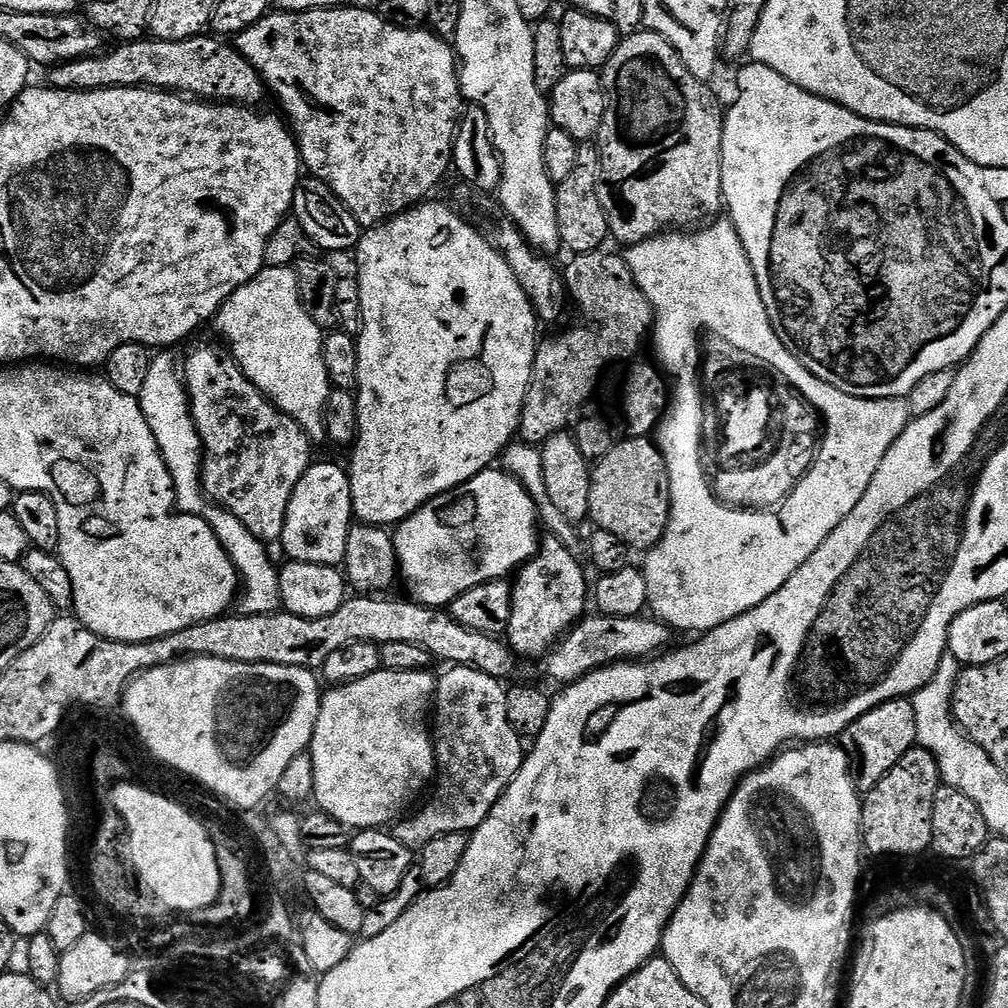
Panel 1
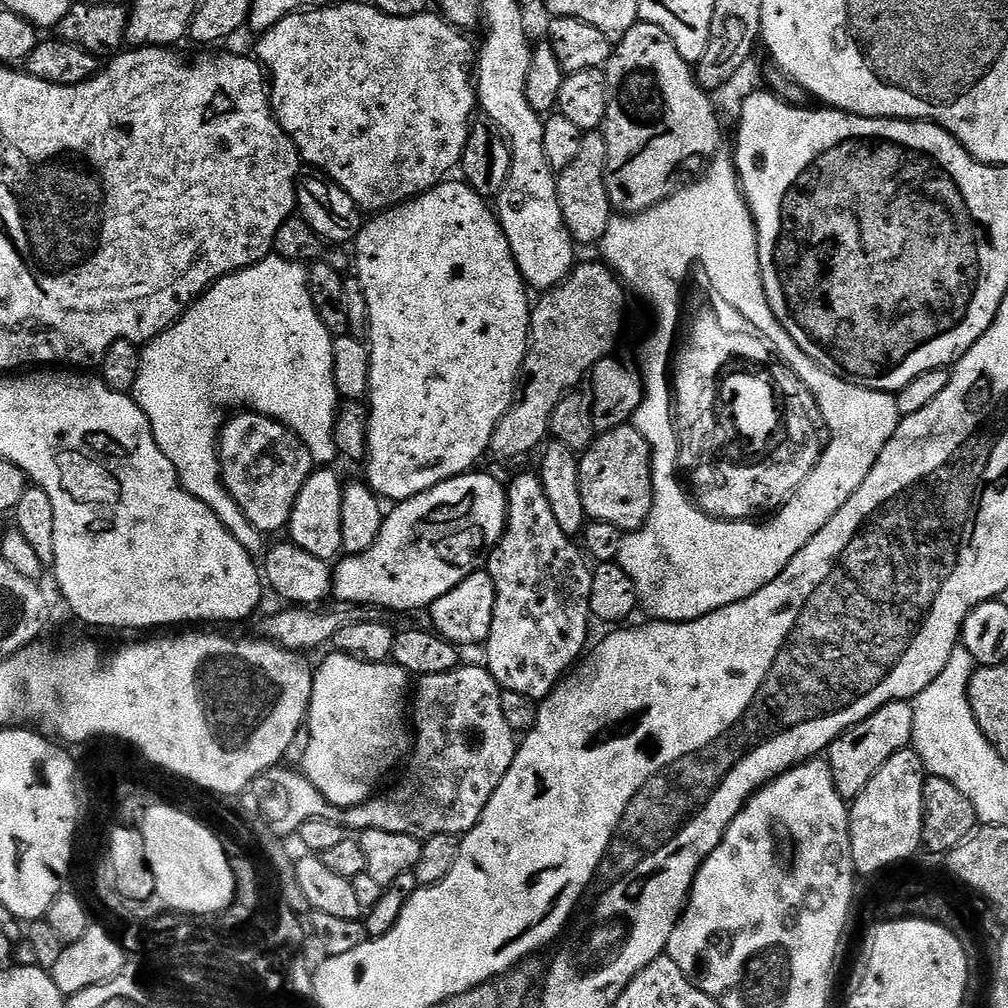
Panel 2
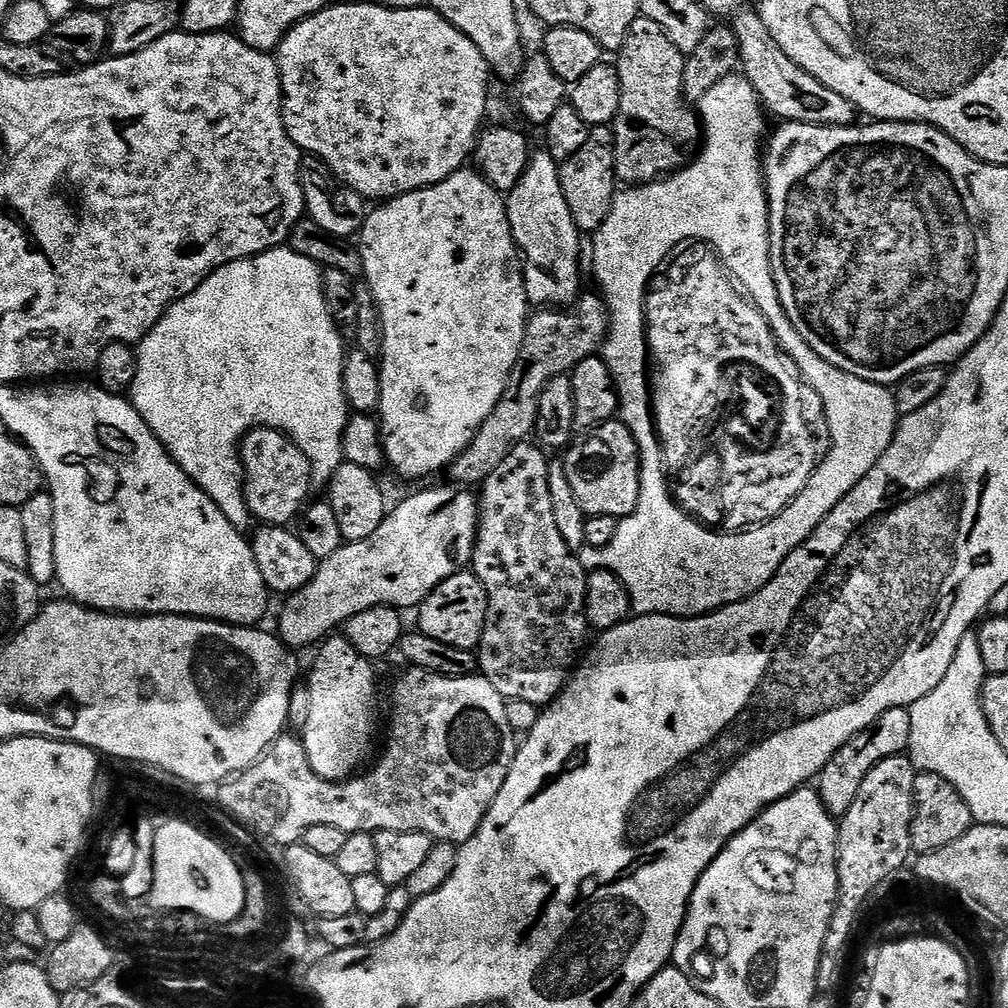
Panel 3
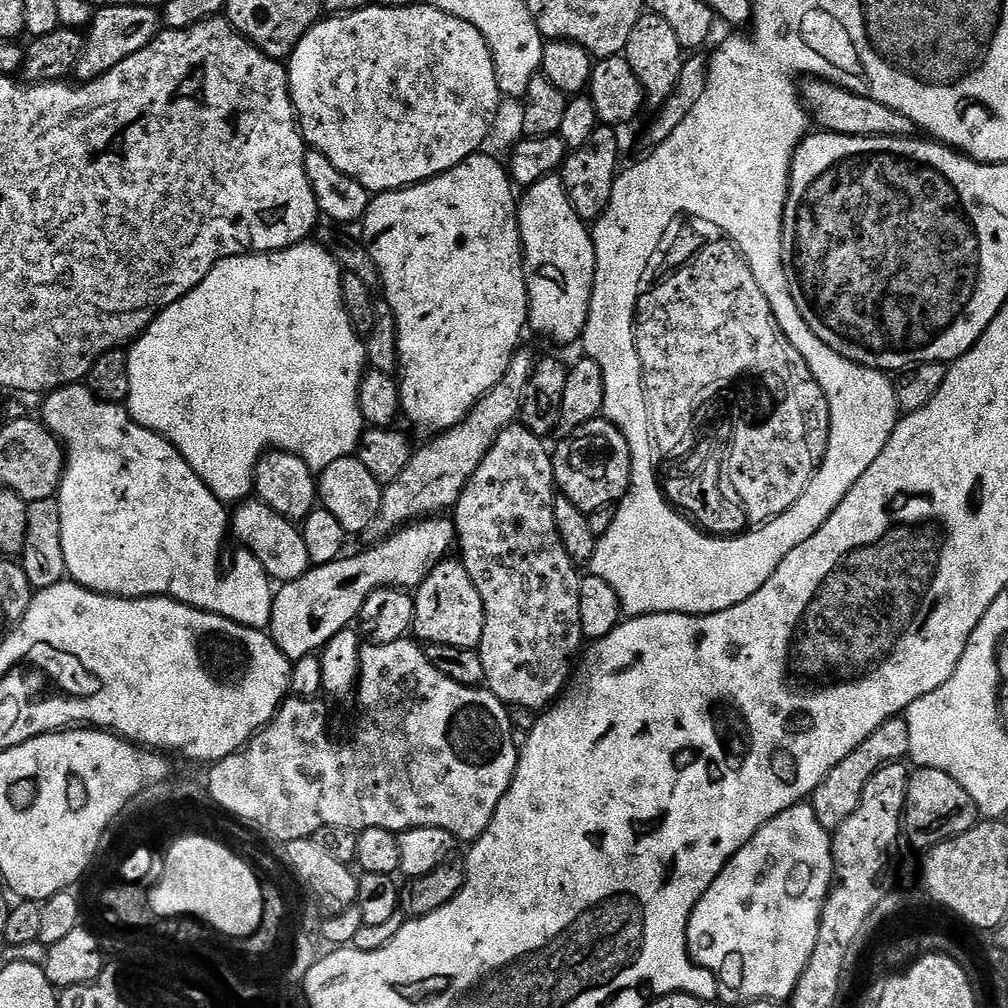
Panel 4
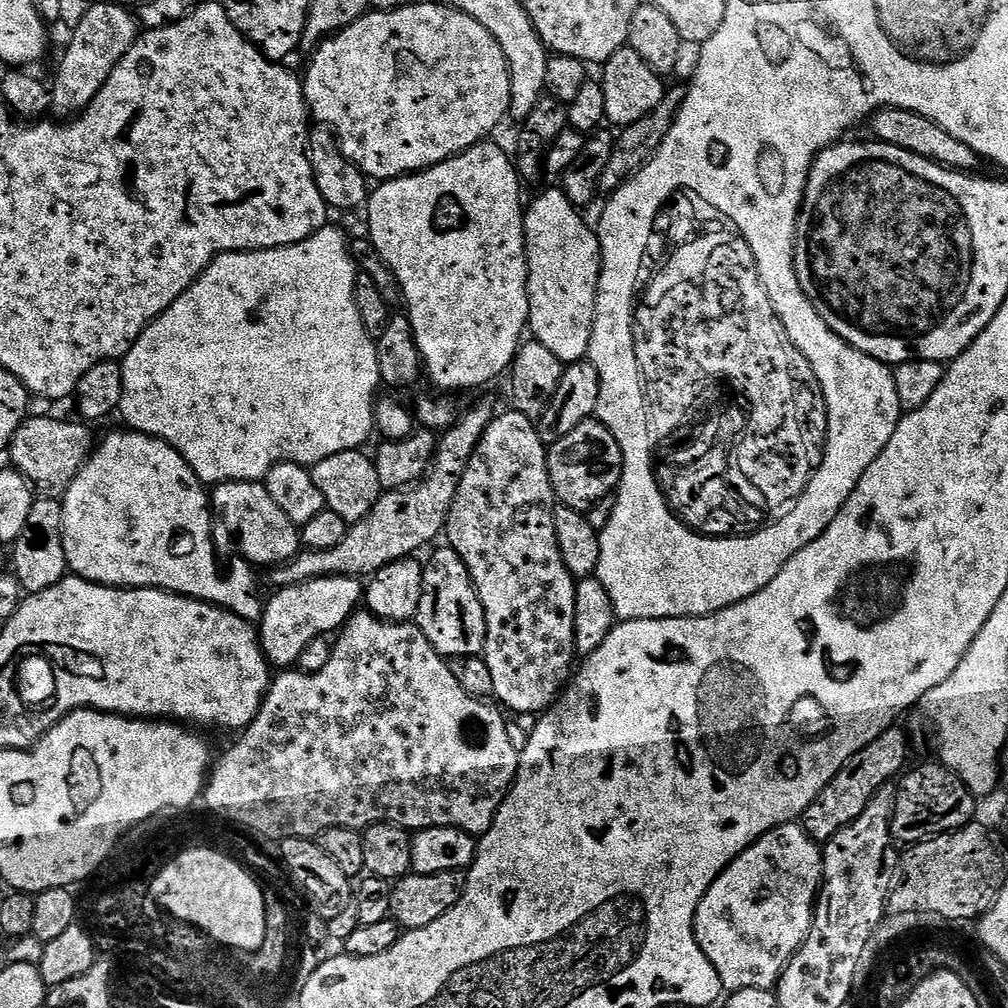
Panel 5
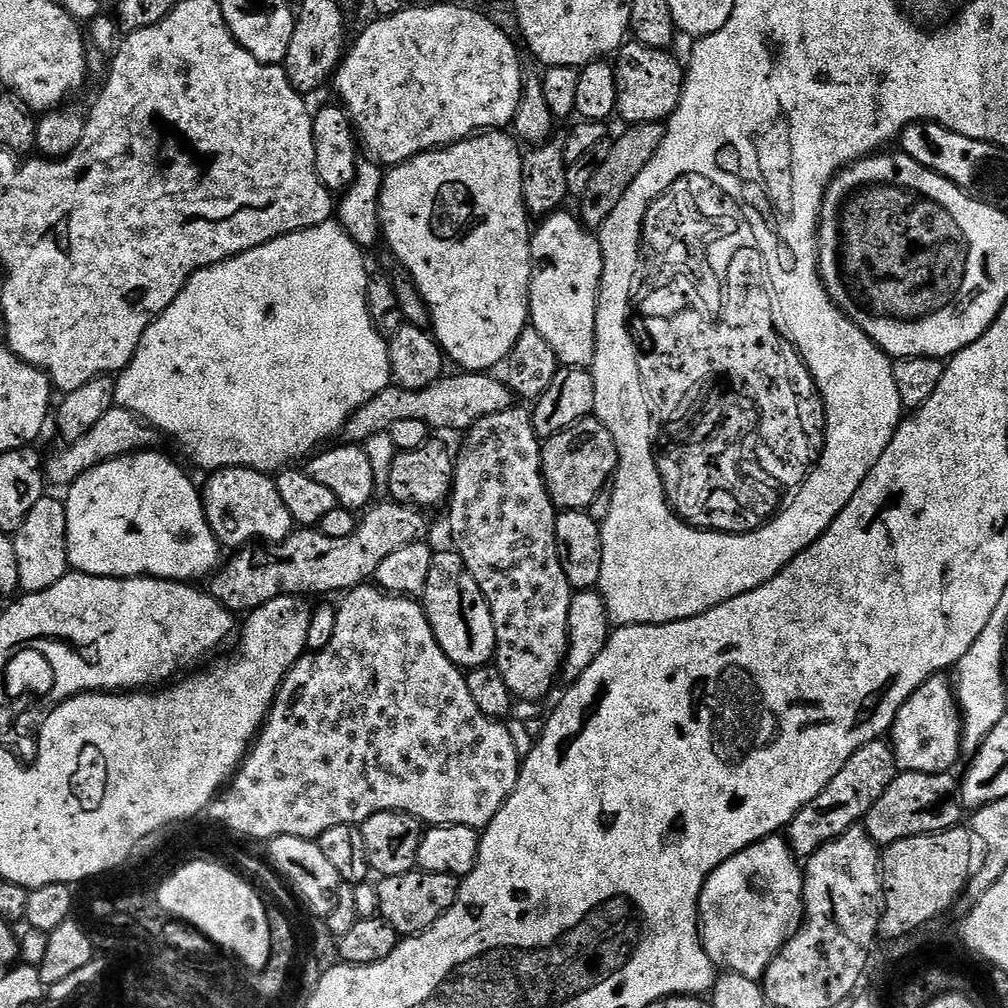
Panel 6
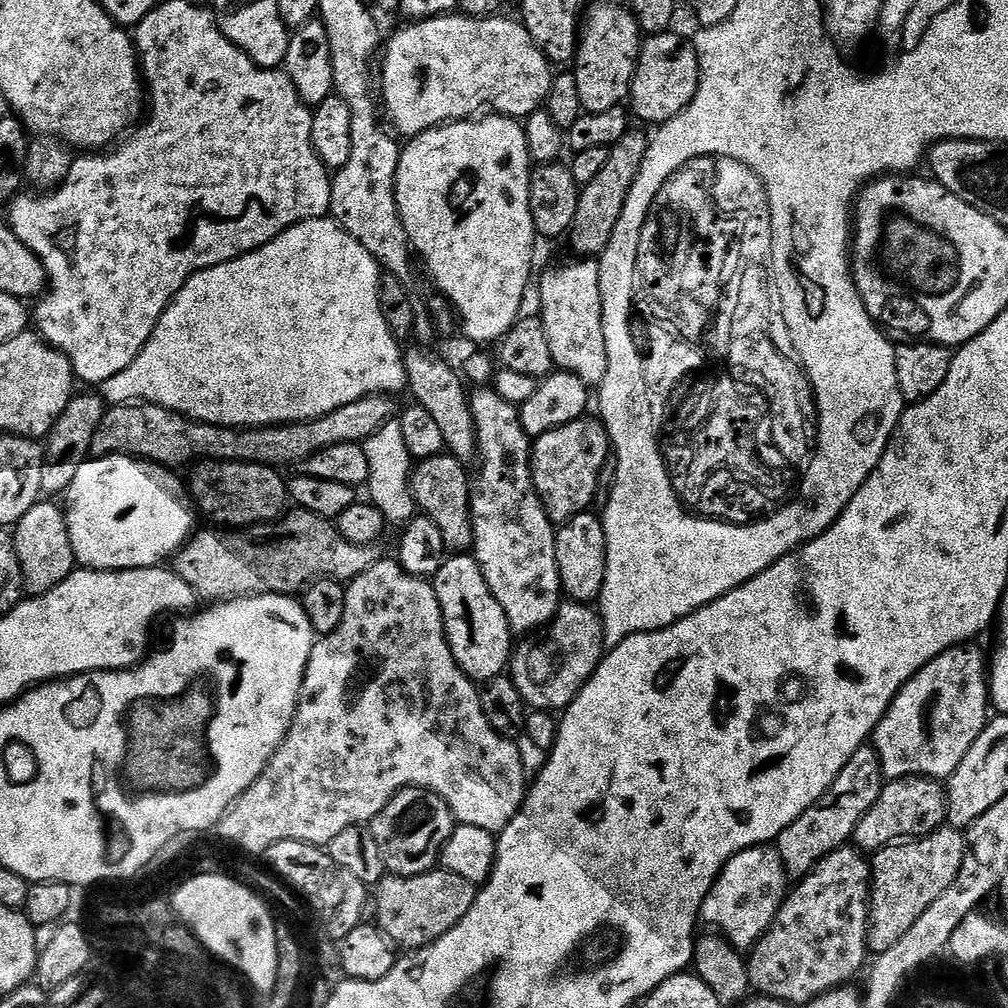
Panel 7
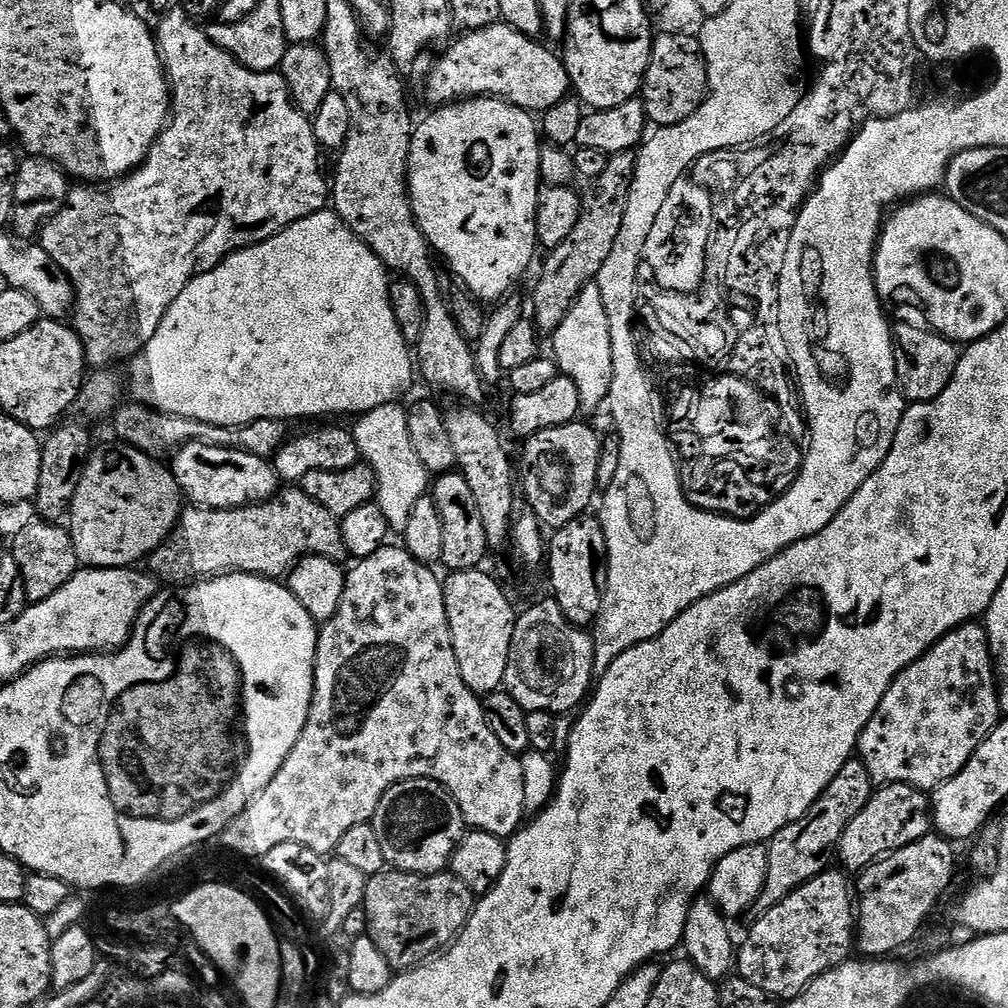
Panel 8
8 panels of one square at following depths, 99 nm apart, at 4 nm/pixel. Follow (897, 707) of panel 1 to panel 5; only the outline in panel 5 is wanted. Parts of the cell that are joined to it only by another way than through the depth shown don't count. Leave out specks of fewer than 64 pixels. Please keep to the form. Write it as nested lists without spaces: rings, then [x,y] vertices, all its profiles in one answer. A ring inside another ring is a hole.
[[[893,726],[878,734],[874,742],[870,742],[862,750],[858,750],[858,754],[851,756],[842,766],[842,770],[838,770],[838,774],[834,774],[831,782],[820,792],[820,797],[810,802],[802,817],[808,837],[817,842],[827,842],[834,838],[838,830],[854,822],[854,818],[858,818],[858,814],[866,810],[879,788],[891,785],[905,771],[909,763],[907,760],[908,736],[900,726]]]

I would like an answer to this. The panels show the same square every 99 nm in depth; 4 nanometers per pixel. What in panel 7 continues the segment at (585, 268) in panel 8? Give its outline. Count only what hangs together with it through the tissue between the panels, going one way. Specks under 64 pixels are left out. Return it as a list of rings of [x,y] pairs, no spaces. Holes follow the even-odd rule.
[[[630,130],[618,138],[618,142],[608,149],[606,166],[590,182],[586,182],[580,190],[578,198],[578,214],[574,214],[574,222],[570,233],[572,248],[577,257],[596,258],[606,250],[606,242],[610,242],[614,234],[614,226],[622,214],[622,206],[626,204],[626,194],[630,194],[630,186],[634,186],[634,178],[638,178],[638,170],[642,170],[642,158],[646,158],[649,133]]]

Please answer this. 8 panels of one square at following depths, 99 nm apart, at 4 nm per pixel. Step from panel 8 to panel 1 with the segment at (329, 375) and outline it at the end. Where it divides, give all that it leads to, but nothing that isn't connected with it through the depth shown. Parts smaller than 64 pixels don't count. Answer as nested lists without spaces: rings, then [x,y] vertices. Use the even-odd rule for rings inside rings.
[[[263,267],[250,282],[246,282],[234,294],[230,294],[228,301],[221,306],[214,317],[214,325],[224,335],[223,343],[227,345],[240,364],[240,369],[246,374],[250,382],[278,410],[282,410],[294,422],[298,422],[301,430],[308,433],[308,439],[313,445],[325,443],[324,411],[328,396],[333,390],[332,383],[326,374],[326,362],[322,358],[322,346],[325,333],[306,314],[300,301],[296,273],[291,267],[268,268]],[[168,354],[153,355],[150,374],[146,374],[146,386],[142,386],[138,397],[140,409],[160,447],[162,458],[172,475],[172,489],[176,491],[176,508],[186,516],[200,516],[212,529],[228,552],[242,584],[242,599],[239,601],[241,613],[259,616],[261,612],[271,612],[280,598],[280,578],[277,565],[272,565],[268,557],[265,541],[259,540],[230,510],[221,508],[208,499],[204,493],[204,483],[200,481],[200,465],[204,463],[204,449],[200,435],[194,426],[192,411],[188,405],[188,390],[184,386],[178,364]]]

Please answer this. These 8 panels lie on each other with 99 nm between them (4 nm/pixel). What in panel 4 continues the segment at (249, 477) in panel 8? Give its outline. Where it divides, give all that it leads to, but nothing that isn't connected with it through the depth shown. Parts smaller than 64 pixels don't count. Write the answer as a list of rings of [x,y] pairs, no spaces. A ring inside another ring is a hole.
[[[249,498],[235,505],[230,516],[230,532],[240,543],[239,547],[248,552],[268,571],[269,577],[276,582],[287,582],[302,578],[306,574],[312,559],[306,554],[306,542],[303,531],[293,521],[282,514],[270,510],[260,500]]]

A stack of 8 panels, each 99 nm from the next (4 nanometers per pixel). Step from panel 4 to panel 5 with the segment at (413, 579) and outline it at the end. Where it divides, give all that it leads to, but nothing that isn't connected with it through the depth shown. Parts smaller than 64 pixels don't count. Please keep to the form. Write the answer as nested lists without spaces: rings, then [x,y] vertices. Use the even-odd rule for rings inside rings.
[[[323,576],[321,580],[307,580],[304,584],[281,588],[275,594],[277,596],[269,604],[267,601],[263,605],[258,635],[269,665],[276,667],[277,664],[277,669],[284,670],[297,663],[314,637],[343,628],[361,603],[362,584],[351,576]]]

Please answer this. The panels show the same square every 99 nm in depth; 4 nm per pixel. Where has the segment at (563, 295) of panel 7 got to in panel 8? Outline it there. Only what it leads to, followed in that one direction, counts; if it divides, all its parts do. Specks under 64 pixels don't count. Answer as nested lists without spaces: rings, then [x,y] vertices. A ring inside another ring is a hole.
[[[595,282],[587,284],[578,294],[574,306],[562,318],[562,326],[551,333],[551,355],[556,361],[559,375],[570,378],[578,386],[581,413],[596,412],[605,407],[614,370],[614,354],[610,346],[610,318],[606,318],[606,306],[602,306],[602,290]]]

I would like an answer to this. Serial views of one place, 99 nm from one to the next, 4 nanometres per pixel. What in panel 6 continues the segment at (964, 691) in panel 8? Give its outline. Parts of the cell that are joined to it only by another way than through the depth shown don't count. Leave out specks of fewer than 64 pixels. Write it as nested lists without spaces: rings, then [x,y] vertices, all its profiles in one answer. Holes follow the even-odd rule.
[[[947,675],[931,676],[906,698],[892,723],[890,743],[900,772],[938,774],[955,769],[962,757],[962,717],[956,689]]]

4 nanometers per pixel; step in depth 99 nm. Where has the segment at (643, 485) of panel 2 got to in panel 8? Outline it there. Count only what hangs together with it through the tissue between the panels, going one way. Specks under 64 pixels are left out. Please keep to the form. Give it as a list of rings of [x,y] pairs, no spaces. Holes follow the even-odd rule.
[[[573,422],[566,426],[554,426],[550,430],[542,430],[538,434],[527,437],[527,439],[523,441],[524,453],[518,456],[518,480],[522,485],[523,499],[524,496],[528,499],[527,507],[539,518],[541,525],[548,530],[555,530],[562,526],[566,526],[566,522],[570,522],[574,518],[585,515],[585,513],[591,509],[588,507],[592,504],[592,495],[596,492],[596,479],[600,476],[600,436],[590,425],[580,423],[581,422]]]

